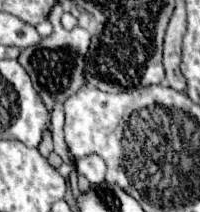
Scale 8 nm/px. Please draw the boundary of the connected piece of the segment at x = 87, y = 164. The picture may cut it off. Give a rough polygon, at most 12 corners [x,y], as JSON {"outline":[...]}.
{"outline":[[99,155],[77,159],[77,171],[99,185],[105,165]]}

